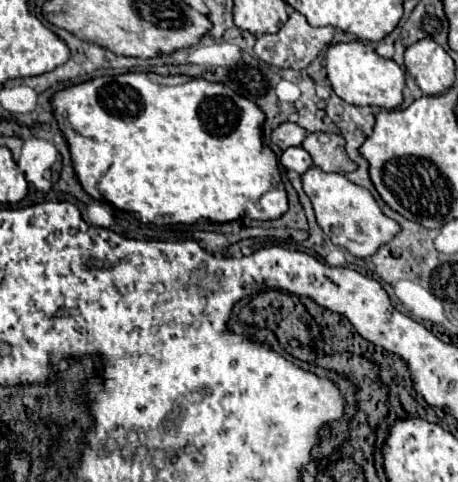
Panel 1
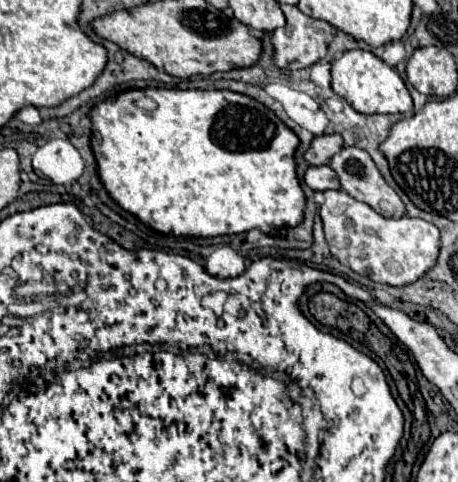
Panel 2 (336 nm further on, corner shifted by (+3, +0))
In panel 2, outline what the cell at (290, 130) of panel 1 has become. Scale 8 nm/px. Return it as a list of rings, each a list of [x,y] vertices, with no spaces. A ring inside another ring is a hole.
[[[321,135],[315,137],[309,151],[305,153],[305,159],[309,165],[329,165],[329,159],[343,149],[343,137],[341,135]]]

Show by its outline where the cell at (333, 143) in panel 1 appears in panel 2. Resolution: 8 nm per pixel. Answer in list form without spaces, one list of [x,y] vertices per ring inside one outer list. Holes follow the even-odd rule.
[[[343,147],[331,159],[329,167],[339,175],[343,191],[347,191],[353,199],[357,199],[361,203],[367,203],[379,215],[385,215],[385,217],[391,217],[391,219],[401,219],[405,215],[405,203],[401,201],[401,197],[397,195],[397,191],[383,179],[383,175],[375,167],[375,163],[373,163],[373,159],[369,157],[367,151],[363,151],[359,147]]]

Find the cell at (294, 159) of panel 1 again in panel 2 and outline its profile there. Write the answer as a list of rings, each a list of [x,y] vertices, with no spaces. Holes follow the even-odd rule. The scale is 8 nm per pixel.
[[[323,165],[323,167],[309,167],[305,173],[305,183],[313,189],[313,191],[329,191],[329,189],[341,189],[339,177],[337,173]]]

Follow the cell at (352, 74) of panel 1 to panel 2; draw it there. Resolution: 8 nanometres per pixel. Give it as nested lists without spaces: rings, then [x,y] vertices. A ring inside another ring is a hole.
[[[351,49],[341,53],[337,59],[331,61],[331,75],[333,75],[333,91],[343,97],[355,111],[363,115],[375,115],[375,113],[411,113],[413,111],[413,99],[409,95],[407,85],[397,75],[393,67],[389,67],[385,61],[381,61],[371,51]]]

